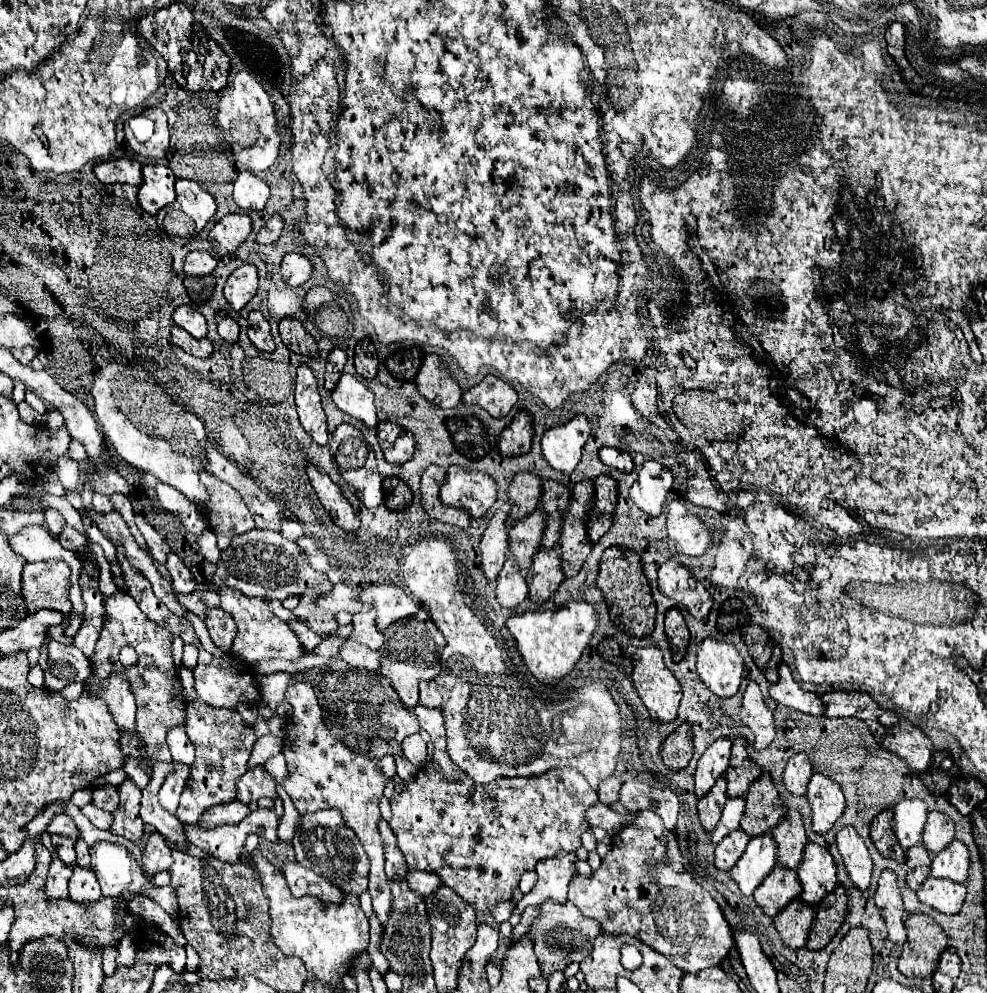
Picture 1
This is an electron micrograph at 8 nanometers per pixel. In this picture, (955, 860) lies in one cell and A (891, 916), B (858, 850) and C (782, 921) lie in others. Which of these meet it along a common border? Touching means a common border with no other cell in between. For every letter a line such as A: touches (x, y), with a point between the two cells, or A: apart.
A: apart
B: apart
C: apart

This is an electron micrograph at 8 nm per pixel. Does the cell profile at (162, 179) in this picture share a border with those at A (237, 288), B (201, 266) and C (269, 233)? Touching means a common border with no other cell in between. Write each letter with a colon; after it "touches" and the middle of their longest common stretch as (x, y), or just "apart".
A: apart
B: apart
C: apart

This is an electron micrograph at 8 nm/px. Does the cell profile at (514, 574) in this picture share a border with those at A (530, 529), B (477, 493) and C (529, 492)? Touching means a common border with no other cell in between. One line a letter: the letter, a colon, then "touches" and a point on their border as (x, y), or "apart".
A: touches (516, 564)
B: apart
C: apart

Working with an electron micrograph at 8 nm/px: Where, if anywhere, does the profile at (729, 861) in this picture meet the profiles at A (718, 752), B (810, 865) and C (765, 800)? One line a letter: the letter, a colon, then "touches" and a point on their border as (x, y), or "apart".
A: apart
B: apart
C: touches (745, 832)

